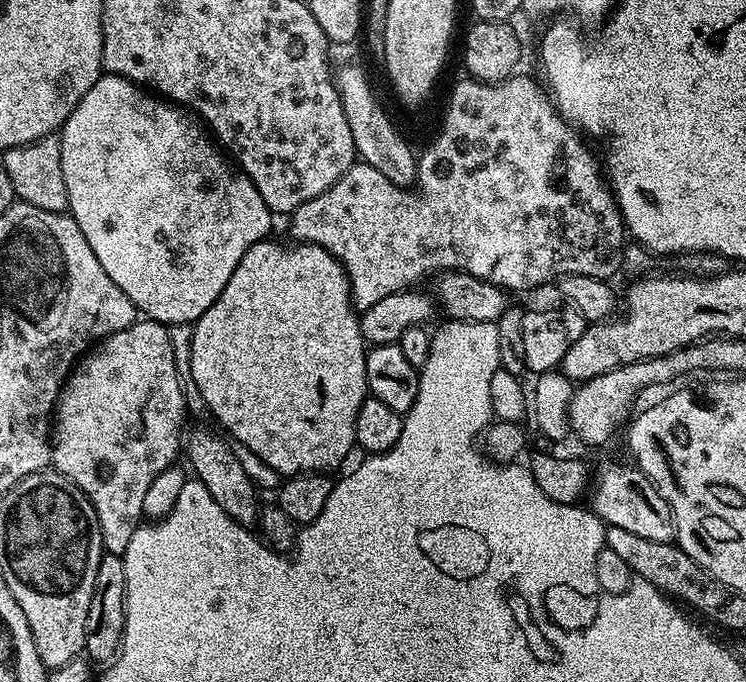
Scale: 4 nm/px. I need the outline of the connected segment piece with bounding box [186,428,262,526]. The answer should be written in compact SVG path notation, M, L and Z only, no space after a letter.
M196 428L191 432L192 429L186 436L186 456L188 452L188 460L196 471L193 472L195 479L200 480L206 490L210 490L214 502L218 502L218 506L226 510L231 520L245 526L255 525L260 515L262 500L256 497L256 483L252 481L250 474L246 474L246 470L242 470L233 445L223 435L215 436L208 428Z

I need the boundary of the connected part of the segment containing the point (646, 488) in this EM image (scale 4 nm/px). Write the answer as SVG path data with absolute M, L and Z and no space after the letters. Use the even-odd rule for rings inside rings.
M604 464L597 472L595 469L590 484L590 511L605 526L619 526L622 530L630 530L630 534L650 538L650 542L671 541L675 537L676 527L672 525L672 511L666 498L662 498L662 494L651 484L642 482L639 468L628 464Z

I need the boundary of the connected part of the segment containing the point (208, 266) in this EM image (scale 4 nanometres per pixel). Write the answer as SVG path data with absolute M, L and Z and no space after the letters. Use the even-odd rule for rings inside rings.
M101 74L98 82L94 82L94 86L86 90L82 102L78 102L58 135L62 146L62 178L66 178L68 212L74 222L78 222L78 230L86 234L86 242L90 242L94 258L102 262L102 270L106 270L114 286L118 286L118 290L122 290L122 294L126 294L126 298L134 302L137 313L143 314L147 319L169 326L195 322L199 316L206 314L206 310L210 310L210 306L214 306L218 294L226 290L226 282L230 282L230 274L234 274L238 262L242 262L242 254L246 254L250 246L254 246L271 233L268 231L272 228L273 212L266 206L266 202L262 202L262 194L258 194L251 178L241 172L239 167L229 163L225 153L217 147L213 137L206 131L205 125L189 109L145 90L125 76Z

